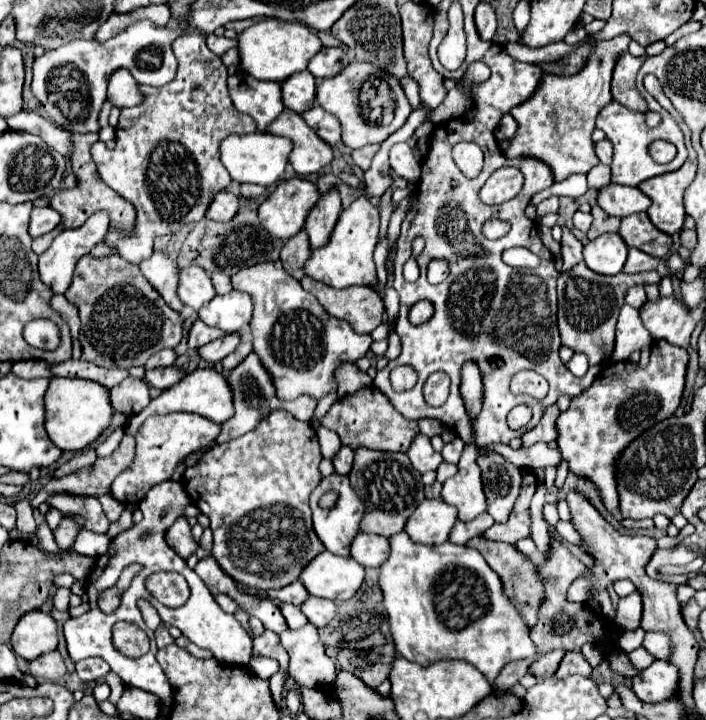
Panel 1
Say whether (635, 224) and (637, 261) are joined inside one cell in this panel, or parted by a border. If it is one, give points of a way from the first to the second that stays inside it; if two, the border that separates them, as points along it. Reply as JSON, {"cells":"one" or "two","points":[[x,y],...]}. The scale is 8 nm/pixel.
{"cells":"two","points":[[629,248],[639,249],[640,251],[648,253],[648,255],[652,255],[652,257],[657,257],[662,261]]}

